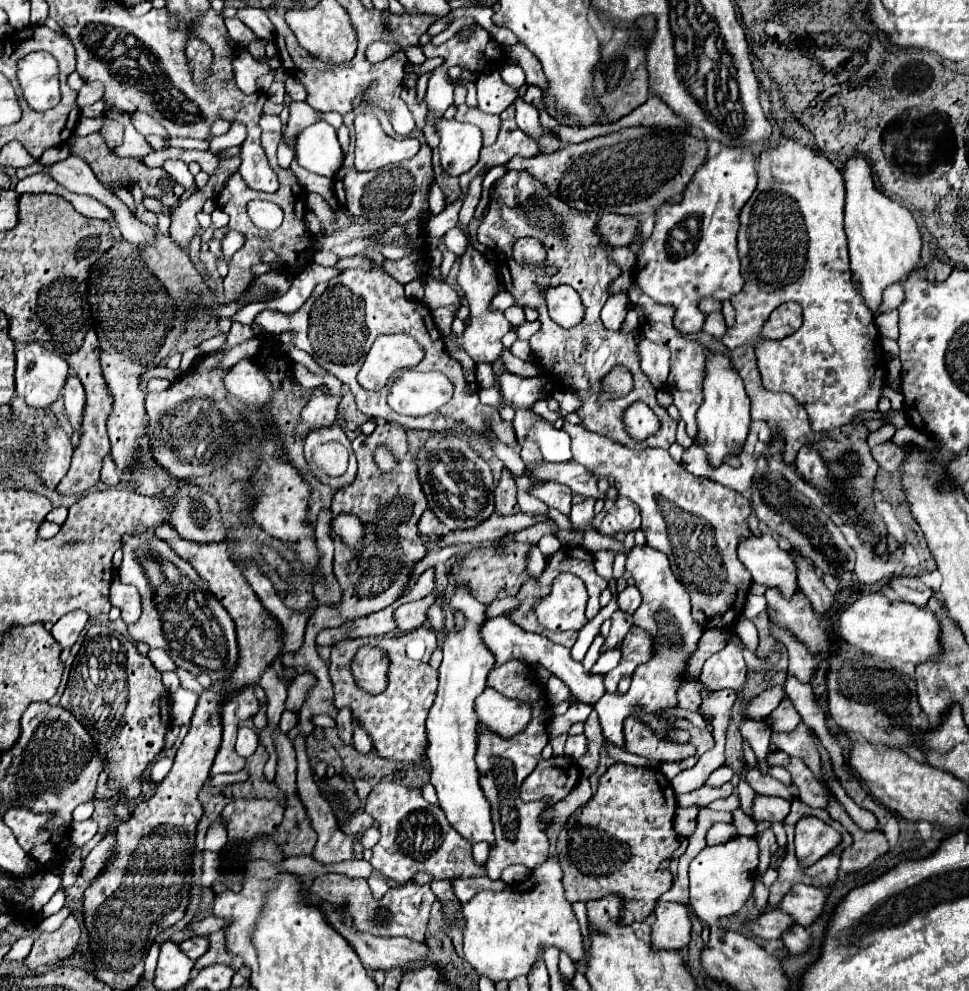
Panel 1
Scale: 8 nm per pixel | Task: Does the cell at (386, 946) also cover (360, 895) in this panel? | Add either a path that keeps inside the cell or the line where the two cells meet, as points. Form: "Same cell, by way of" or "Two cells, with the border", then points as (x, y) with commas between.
Two cells, with the border (356, 929), (360, 930), (361, 933), (370, 933), (377, 937), (404, 937)

